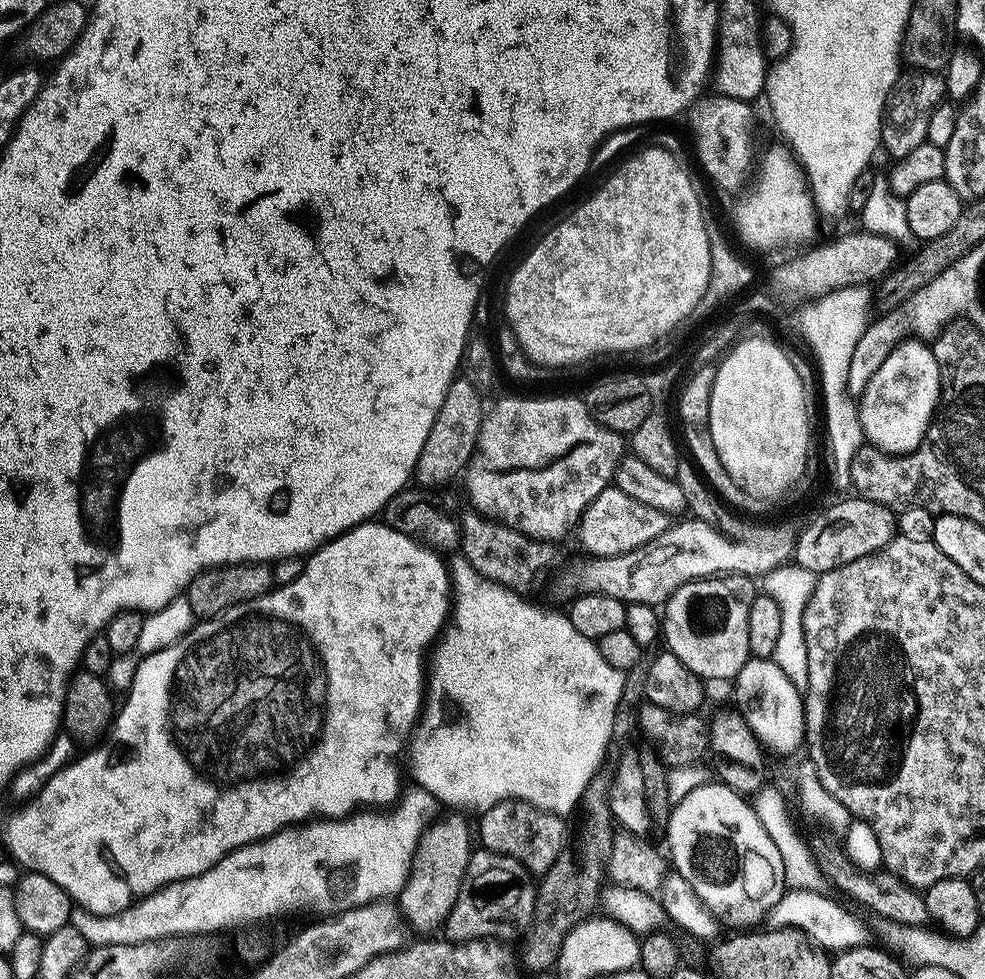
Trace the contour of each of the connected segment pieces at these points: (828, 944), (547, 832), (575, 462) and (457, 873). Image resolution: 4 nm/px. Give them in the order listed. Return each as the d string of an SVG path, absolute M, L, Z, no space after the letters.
M793 888L769 910L766 924L769 929L790 928L803 934L817 949L832 954L847 952L850 948L862 948L869 943L868 928L851 912L843 908L839 899L831 900L823 891L811 892Z
M503 800L479 817L478 840L485 849L509 856L518 861L533 874L543 874L554 866L560 852L565 851L564 824L565 817L556 816L553 812L542 810L538 806L528 804L525 800Z
M504 396L484 414L480 436L476 440L476 451L468 461L464 484L468 487L471 507L481 516L518 530L535 540L560 542L568 531L580 523L580 515L602 494L602 490L613 483L616 466L625 455L626 440L623 435L609 428L600 438L580 442L578 450L572 450L564 460L556 464L556 426L558 422L570 420L582 410L583 399L577 396Z
M463 815L444 816L433 819L431 823L425 827L424 832L420 835L420 841L416 847L416 853L412 859L412 869L408 871L408 881L405 882L403 888L398 893L398 906L409 921L412 920L420 928L436 928L445 923L450 914L450 910L454 906L454 902L458 898L458 890L464 881L464 875L468 869L468 863L474 851L474 828L463 820Z

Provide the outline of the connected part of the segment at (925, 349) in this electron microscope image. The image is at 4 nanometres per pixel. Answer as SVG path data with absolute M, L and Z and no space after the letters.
M907 338L878 366L878 374L870 378L864 395L859 401L859 414L865 437L883 452L903 454L912 452L922 442L928 423L936 415L940 402L940 367L934 358L931 347L919 338Z

